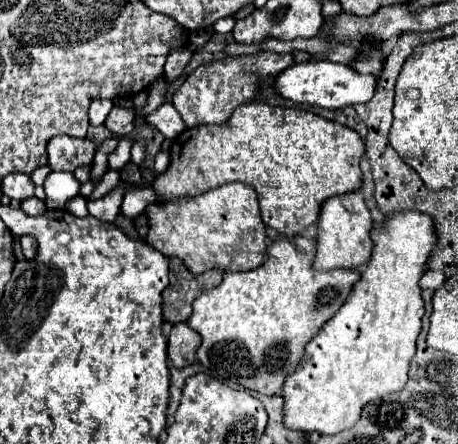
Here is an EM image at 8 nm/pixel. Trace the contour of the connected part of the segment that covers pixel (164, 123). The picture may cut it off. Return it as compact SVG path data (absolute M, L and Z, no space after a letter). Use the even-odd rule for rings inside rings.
M162 103L154 113L150 113L148 123L154 125L168 139L178 137L186 129L184 121L180 119L180 115L172 103Z

